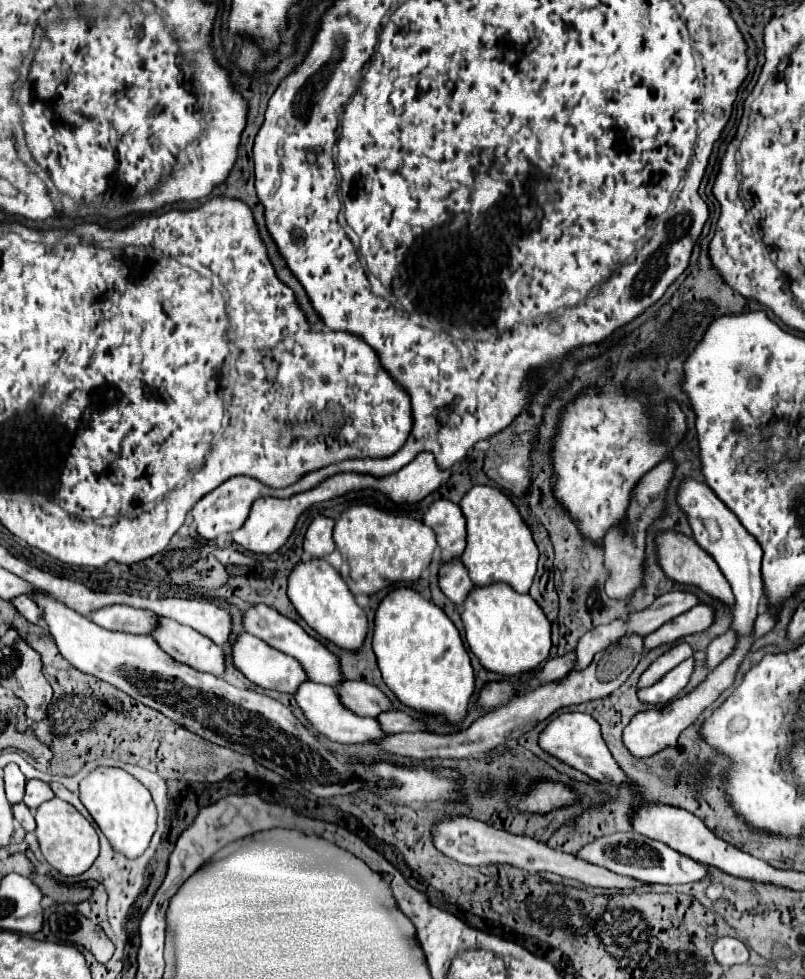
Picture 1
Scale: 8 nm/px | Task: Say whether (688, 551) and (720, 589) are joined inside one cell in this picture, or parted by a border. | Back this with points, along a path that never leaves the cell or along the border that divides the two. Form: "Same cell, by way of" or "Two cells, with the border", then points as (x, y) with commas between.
Same cell, by way of (704, 571)

